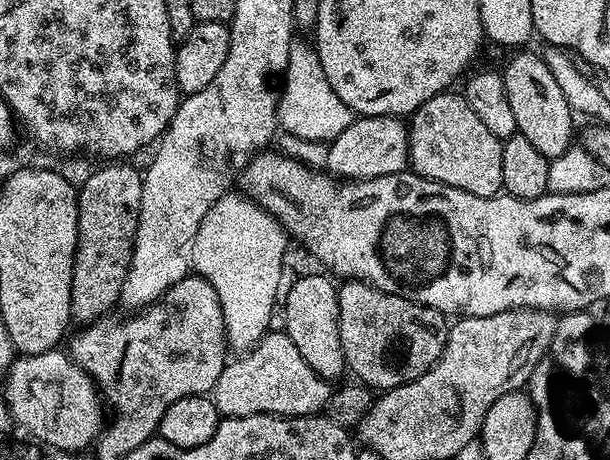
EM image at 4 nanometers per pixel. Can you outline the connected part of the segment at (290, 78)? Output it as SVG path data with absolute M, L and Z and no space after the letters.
M295 40L290 47L288 67L284 74L284 84L278 99L278 123L281 132L291 133L294 137L302 137L306 133L307 142L329 143L344 131L356 119L353 113L332 91L332 83L324 75L324 67L320 67L318 51L313 44Z

